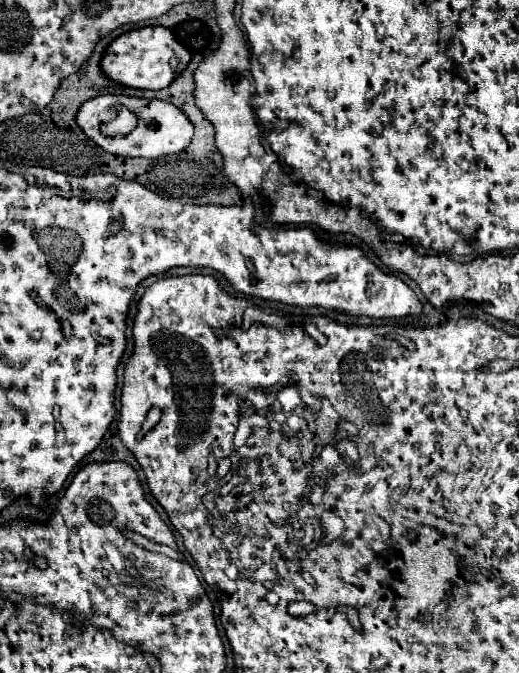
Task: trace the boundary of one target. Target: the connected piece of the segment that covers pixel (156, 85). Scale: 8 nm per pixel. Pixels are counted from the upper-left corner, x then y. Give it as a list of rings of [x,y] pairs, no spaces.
[[[160,25],[142,27],[142,29],[132,29],[112,41],[112,45],[106,49],[102,57],[102,69],[110,79],[126,87],[164,89],[178,75],[178,71],[172,71],[172,65],[170,65],[172,57],[180,61],[178,71],[184,71],[192,59],[192,53],[172,35],[172,31],[168,31],[168,27],[160,27]]]

